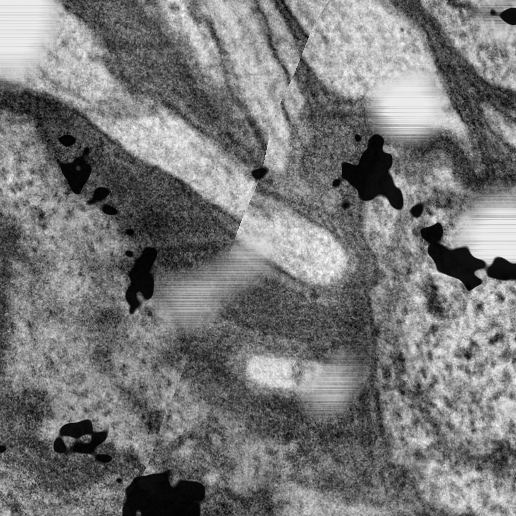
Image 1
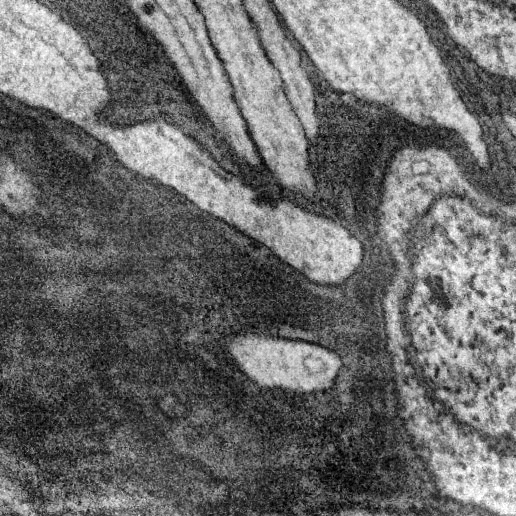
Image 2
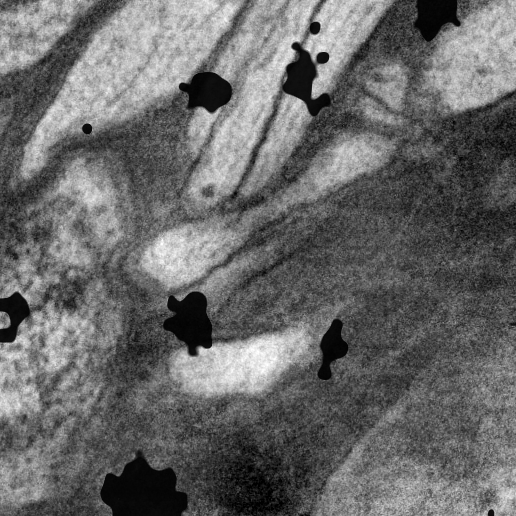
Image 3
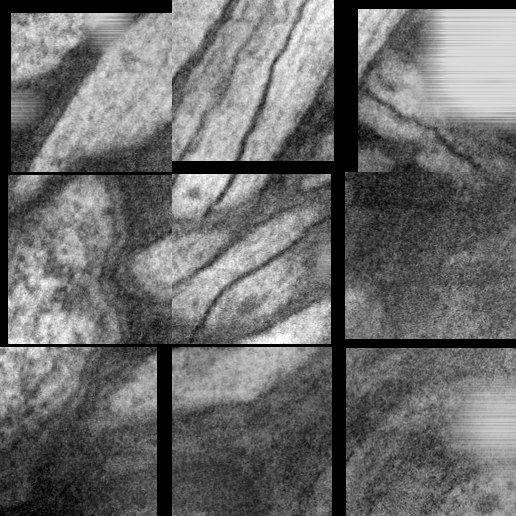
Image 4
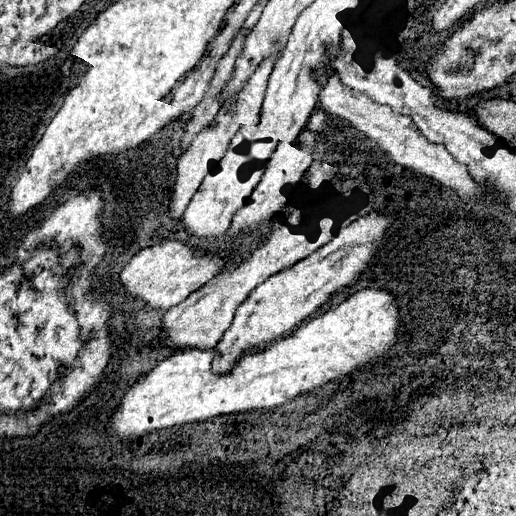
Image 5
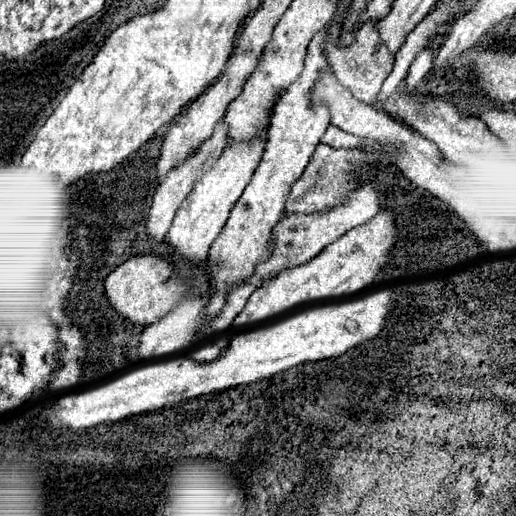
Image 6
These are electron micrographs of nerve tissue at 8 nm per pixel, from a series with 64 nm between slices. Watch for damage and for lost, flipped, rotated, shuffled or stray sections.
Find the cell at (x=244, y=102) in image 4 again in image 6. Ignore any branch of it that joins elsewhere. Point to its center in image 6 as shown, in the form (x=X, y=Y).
(x=201, y=219)

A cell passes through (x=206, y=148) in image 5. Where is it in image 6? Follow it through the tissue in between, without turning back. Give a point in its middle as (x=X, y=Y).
(x=179, y=183)

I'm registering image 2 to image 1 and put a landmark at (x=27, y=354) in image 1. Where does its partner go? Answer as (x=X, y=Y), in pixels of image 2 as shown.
(x=23, y=363)

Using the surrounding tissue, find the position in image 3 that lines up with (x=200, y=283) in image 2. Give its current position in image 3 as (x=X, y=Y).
(x=315, y=283)

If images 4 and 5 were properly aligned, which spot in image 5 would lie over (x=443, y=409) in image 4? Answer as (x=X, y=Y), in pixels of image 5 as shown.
(x=454, y=409)

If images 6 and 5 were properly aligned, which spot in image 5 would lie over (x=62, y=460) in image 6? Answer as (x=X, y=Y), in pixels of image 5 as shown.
(x=80, y=478)

